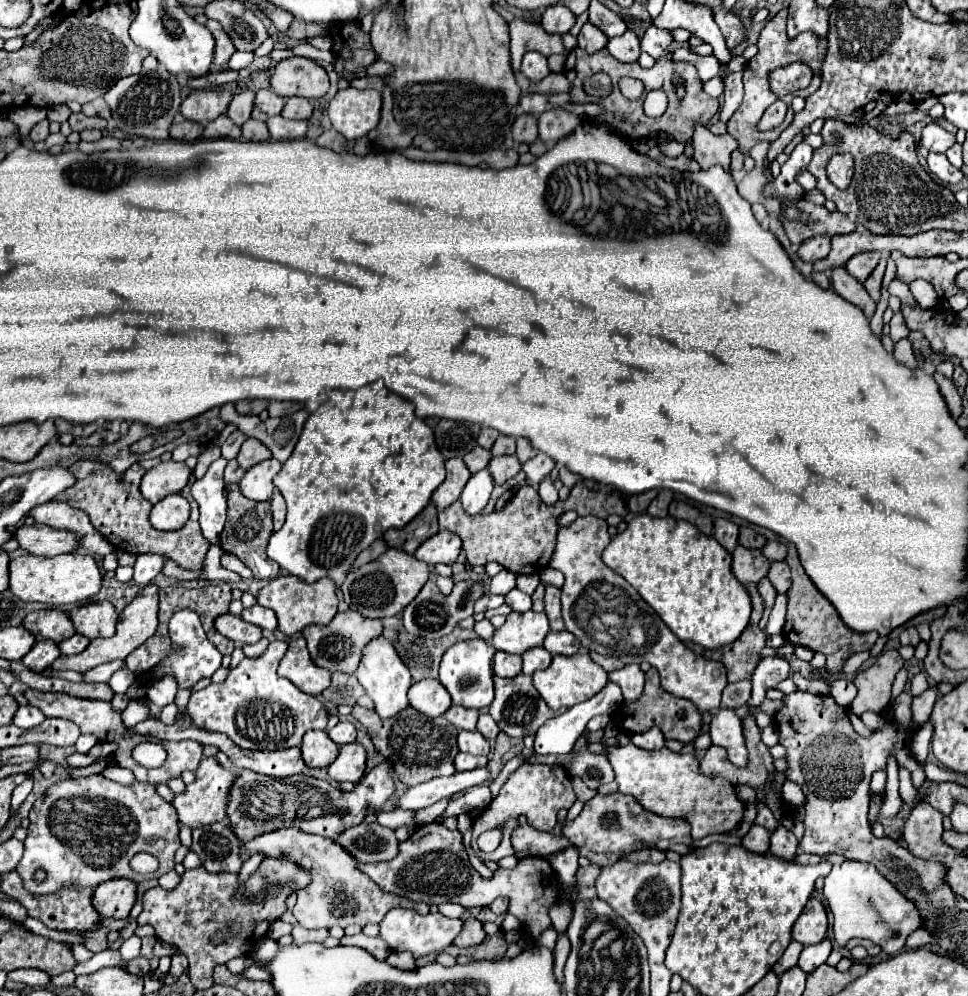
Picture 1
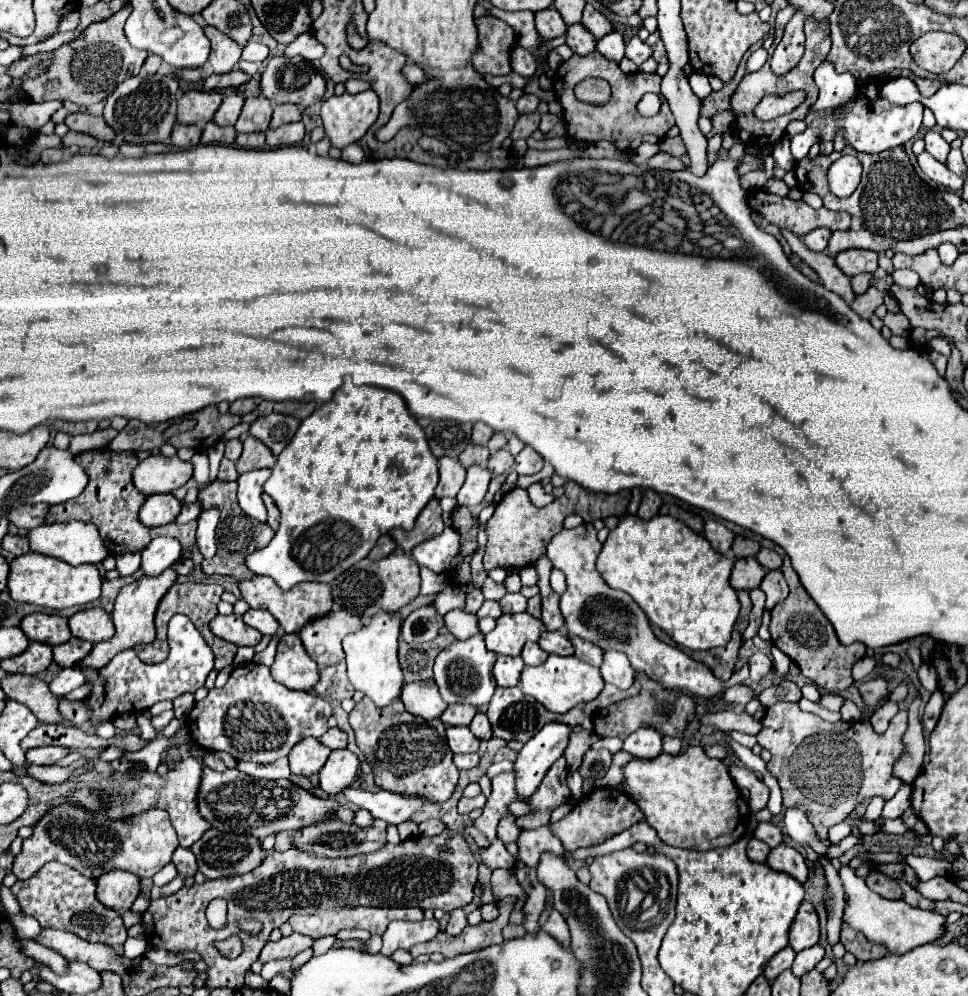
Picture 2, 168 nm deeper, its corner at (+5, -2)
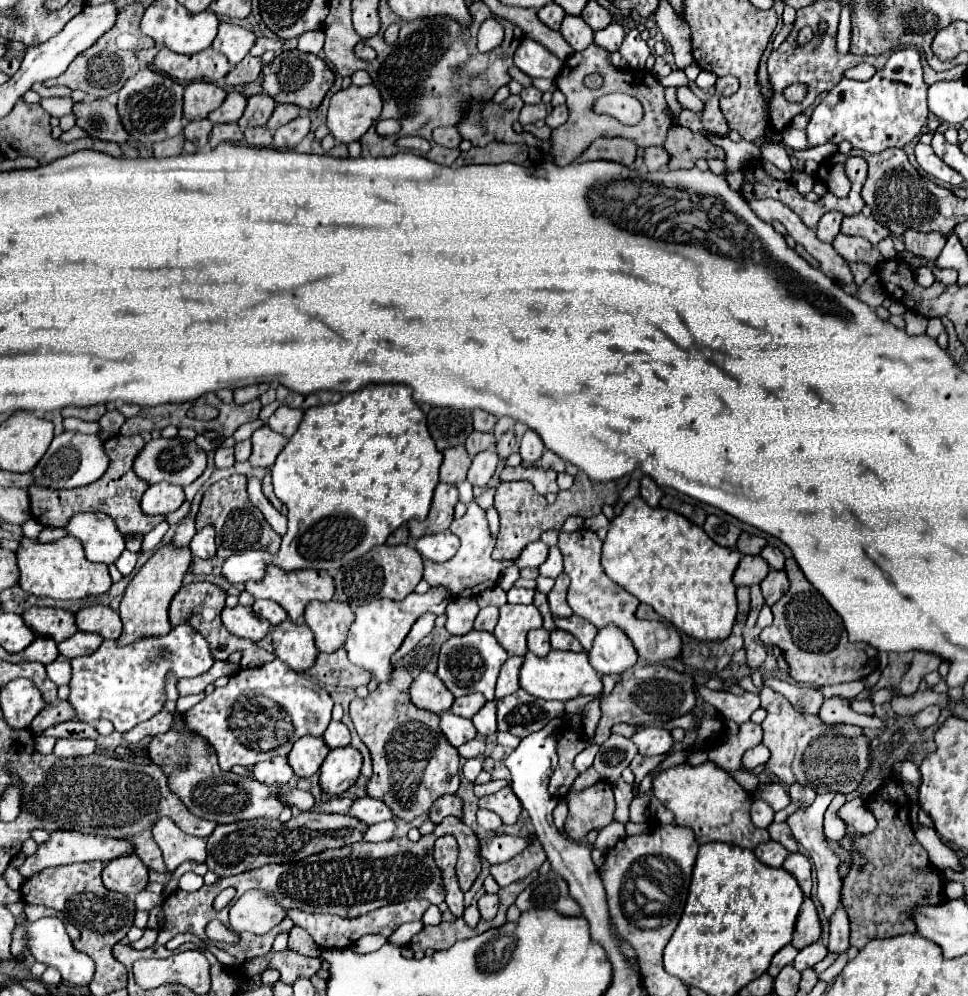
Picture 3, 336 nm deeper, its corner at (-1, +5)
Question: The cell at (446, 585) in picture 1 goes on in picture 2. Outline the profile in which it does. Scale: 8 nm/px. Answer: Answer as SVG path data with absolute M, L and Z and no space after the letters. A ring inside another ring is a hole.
M455 608L455 610L447 612L443 620L445 620L445 628L449 630L449 634L453 634L457 640L467 640L467 638L471 638L479 632L477 616L467 614L461 608Z

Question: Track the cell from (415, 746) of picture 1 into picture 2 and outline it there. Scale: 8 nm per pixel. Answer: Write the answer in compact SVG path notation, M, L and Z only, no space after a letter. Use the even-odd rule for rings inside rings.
M367 696L357 702L349 714L357 746L373 768L375 784L387 792L403 796L419 796L429 802L445 802L453 794L459 770L453 764L453 752L447 746L445 726L441 720L423 720L405 710L401 700L385 708L377 708Z

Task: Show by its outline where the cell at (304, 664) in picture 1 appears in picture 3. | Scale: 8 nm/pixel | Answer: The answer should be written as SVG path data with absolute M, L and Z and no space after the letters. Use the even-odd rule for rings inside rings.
M289 619L273 629L273 649L275 657L297 673L313 667L319 655L311 629L305 623L291 623Z

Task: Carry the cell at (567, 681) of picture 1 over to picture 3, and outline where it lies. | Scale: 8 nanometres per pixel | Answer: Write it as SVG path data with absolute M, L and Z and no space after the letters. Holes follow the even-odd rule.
M549 651L547 657L535 657L533 653L527 653L519 675L519 685L533 697L555 701L569 701L581 695L599 695L603 691L601 675L591 667L589 655L585 651Z

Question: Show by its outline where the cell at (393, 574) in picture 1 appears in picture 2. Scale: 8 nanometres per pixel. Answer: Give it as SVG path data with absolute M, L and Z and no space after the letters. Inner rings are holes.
M395 548L387 558L371 562L369 558L353 564L349 572L337 576L333 586L333 600L347 612L359 618L371 618L379 610L399 612L419 594L419 566L401 548Z

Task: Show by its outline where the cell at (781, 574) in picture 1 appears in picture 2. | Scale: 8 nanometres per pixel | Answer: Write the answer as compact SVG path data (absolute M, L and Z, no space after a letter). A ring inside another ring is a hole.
M769 570L759 586L765 596L767 596L767 602L765 602L765 610L771 610L775 604L783 602L789 594L789 588L787 588L787 582L783 578L783 572L781 570Z

